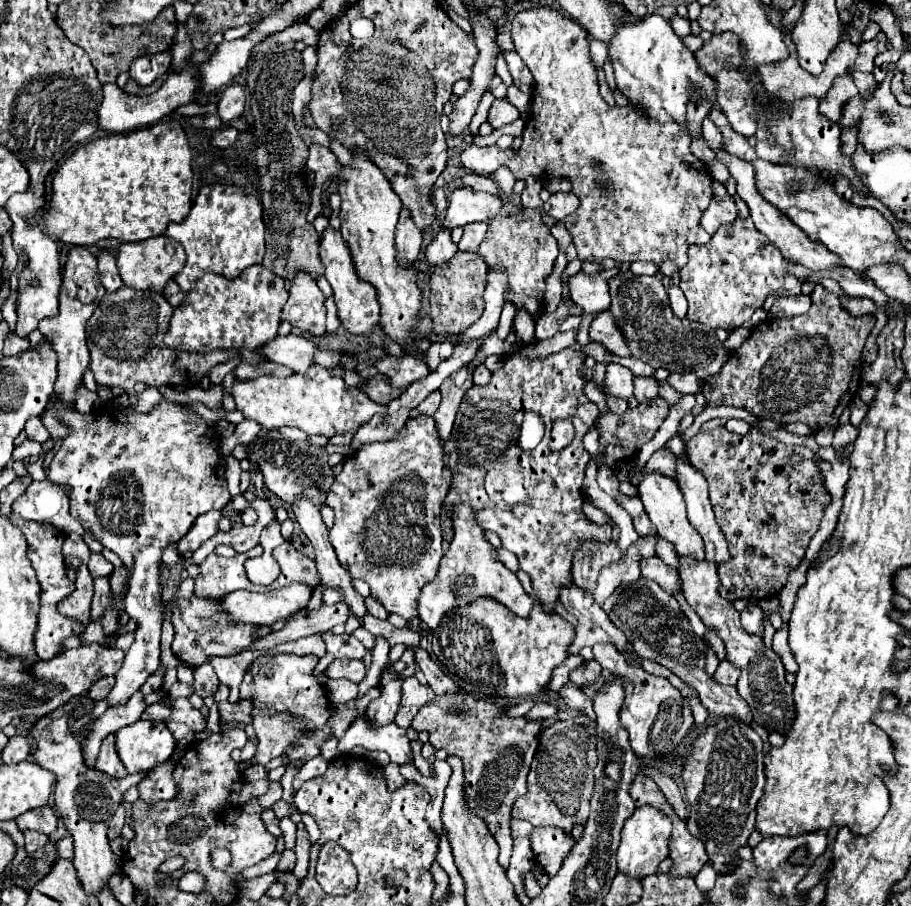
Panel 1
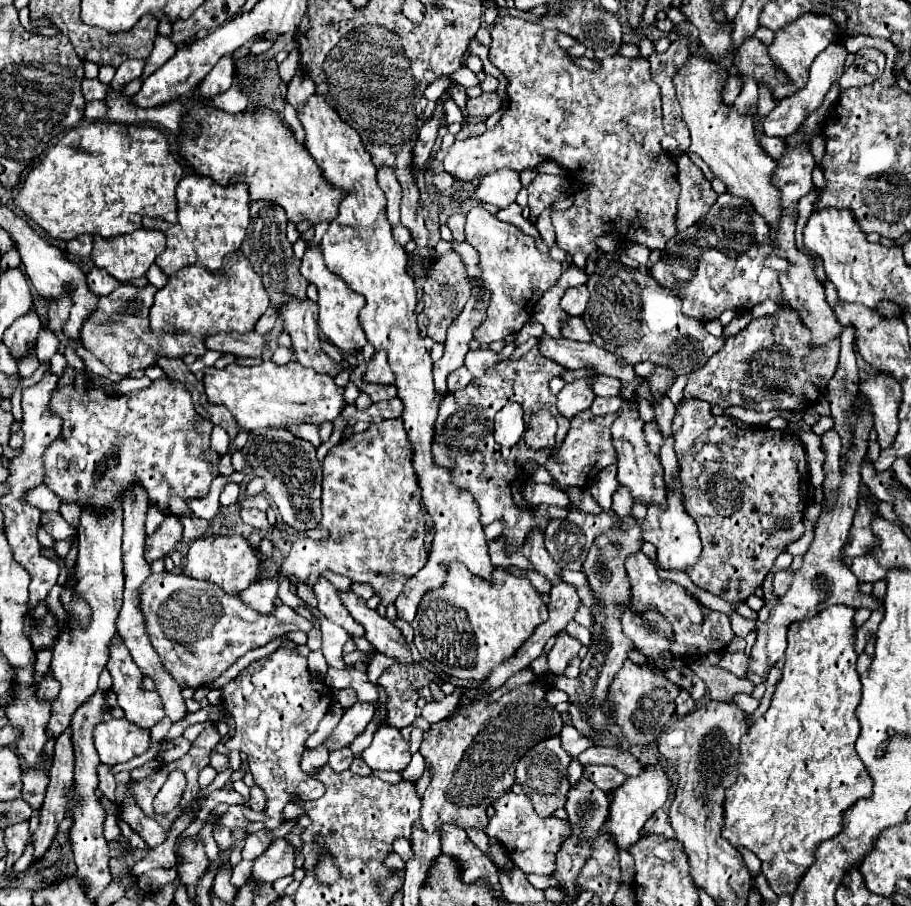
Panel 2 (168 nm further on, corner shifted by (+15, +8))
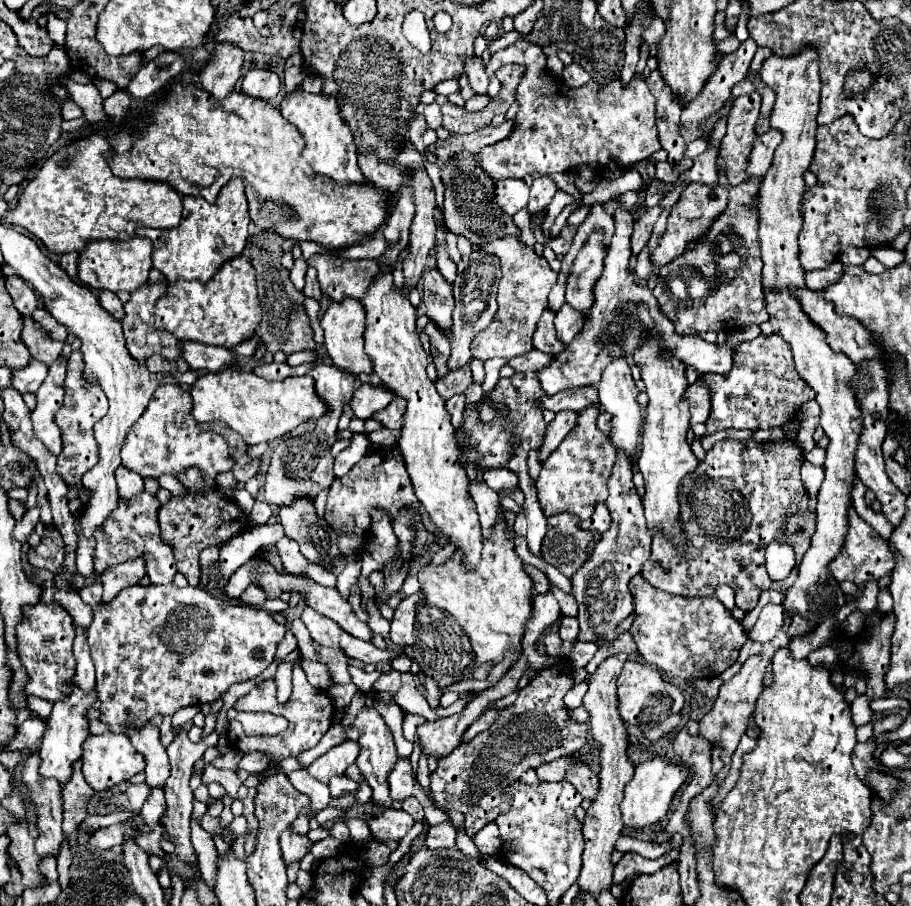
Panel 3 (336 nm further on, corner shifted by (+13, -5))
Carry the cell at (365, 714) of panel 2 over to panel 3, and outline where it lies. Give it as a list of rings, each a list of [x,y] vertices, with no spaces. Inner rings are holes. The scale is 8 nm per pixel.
[[[345,740],[345,742],[341,742],[339,746],[331,748],[327,754],[319,756],[319,758],[307,768],[307,772],[309,772],[315,780],[319,780],[319,782],[323,782],[323,784],[329,784],[329,778],[339,776],[339,774],[345,774],[347,766],[351,766],[351,764],[355,762],[357,754],[359,754],[359,744]]]

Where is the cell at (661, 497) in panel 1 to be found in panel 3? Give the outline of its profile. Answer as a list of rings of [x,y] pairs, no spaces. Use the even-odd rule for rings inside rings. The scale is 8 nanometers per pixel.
[[[619,356],[619,358],[613,358],[613,362],[603,370],[603,376],[601,376],[601,382],[597,386],[599,390],[599,402],[603,406],[605,412],[613,414],[613,432],[609,434],[615,448],[623,448],[627,452],[627,456],[633,456],[635,450],[637,450],[637,440],[641,436],[641,422],[643,422],[643,414],[641,414],[641,408],[637,404],[637,386],[631,378],[631,370],[629,370],[629,364],[627,364],[627,358],[625,356]]]

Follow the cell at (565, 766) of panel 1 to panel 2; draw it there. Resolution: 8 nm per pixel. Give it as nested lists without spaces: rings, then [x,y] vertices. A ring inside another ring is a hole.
[[[559,735],[543,739],[533,749],[529,749],[525,757],[521,757],[521,761],[517,763],[517,771],[515,771],[517,783],[523,787],[523,791],[527,791],[533,803],[533,809],[539,817],[551,817],[555,809],[565,807],[567,791],[571,787],[569,785],[569,763],[571,763],[571,757],[561,747]]]

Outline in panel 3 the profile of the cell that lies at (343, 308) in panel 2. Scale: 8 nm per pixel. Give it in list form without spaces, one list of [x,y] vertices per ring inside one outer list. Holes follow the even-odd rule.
[[[345,298],[341,304],[339,302],[329,302],[329,308],[321,320],[321,328],[325,330],[325,348],[329,358],[333,360],[333,366],[339,370],[345,370],[353,376],[359,374],[371,374],[373,364],[369,356],[363,350],[363,334],[365,334],[365,310],[361,302]]]

